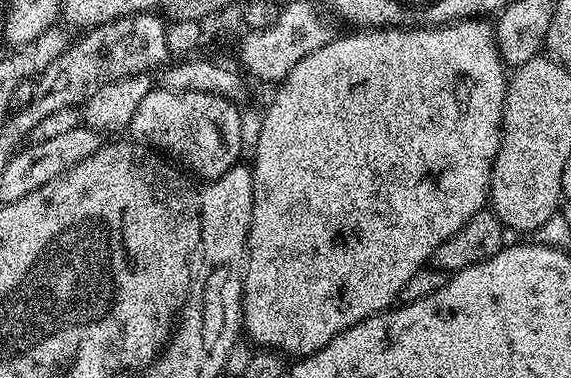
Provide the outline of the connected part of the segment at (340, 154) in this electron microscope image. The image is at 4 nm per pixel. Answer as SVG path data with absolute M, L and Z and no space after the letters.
M470 18L467 20L454 20L451 24L443 24L440 28L371 28L368 30L350 31L350 36L338 35L330 44L323 46L323 50L315 50L315 54L307 54L291 74L287 74L285 80L276 85L277 93L273 101L268 102L265 109L266 117L263 121L263 132L259 137L257 151L252 153L251 167L253 169L253 213L251 214L251 226L249 227L249 242L245 258L245 289L241 295L241 322L244 335L254 345L265 350L276 350L289 358L300 358L310 356L319 351L331 338L343 334L351 326L363 322L376 312L384 312L386 308L394 307L395 301L400 297L403 286L410 280L415 270L426 267L430 263L434 250L439 242L447 242L471 214L482 211L489 199L489 179L493 173L493 163L497 157L497 151L501 145L501 119L503 118L503 106L505 105L505 90L507 87L507 65L502 60L495 39L495 28L485 18Z

